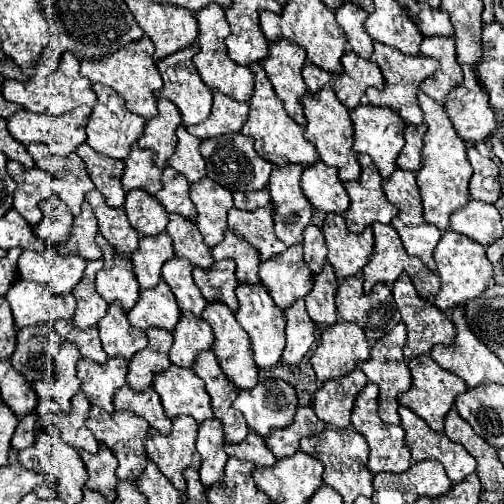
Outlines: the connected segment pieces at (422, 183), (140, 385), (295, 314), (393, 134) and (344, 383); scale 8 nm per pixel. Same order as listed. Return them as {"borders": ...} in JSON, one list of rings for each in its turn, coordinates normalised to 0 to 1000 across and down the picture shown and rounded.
{"borders":[[[[831,183],[831,210],[839,218],[843,242],[851,250],[843,266],[843,290],[839,290],[839,333],[827,341],[827,365],[835,377],[839,397],[839,429],[847,444],[867,448],[871,456],[891,456],[895,421],[907,413],[919,413],[923,401],[931,401],[931,357],[938,345],[938,333],[927,317],[923,282],[907,270],[887,222],[871,202]]],[[[296,651],[292,671],[296,683],[280,698],[272,698],[272,706],[264,706],[264,714],[256,718],[252,762],[256,770],[264,770],[264,778],[288,778],[292,770],[304,770],[308,746],[339,726],[331,706],[343,683],[339,659],[319,651]]],[[[589,595],[565,619],[565,635],[569,635],[569,647],[565,647],[569,683],[562,694],[562,718],[573,726],[589,726],[625,675],[625,643],[609,623],[601,595]]],[[[716,206],[712,214],[704,214],[696,222],[696,238],[700,238],[700,254],[704,254],[704,302],[712,306],[732,306],[752,337],[752,345],[760,349],[760,357],[768,357],[784,337],[788,337],[788,310],[796,302],[796,294],[804,290],[804,274],[800,274],[800,254],[804,242],[796,242],[796,234],[772,218],[772,214],[756,214],[756,210],[736,210],[736,206]]],[[[712,734],[696,738],[681,754],[645,758],[621,786],[625,821],[665,849],[685,849],[696,841],[696,817],[708,778],[728,762],[724,742]]]]}

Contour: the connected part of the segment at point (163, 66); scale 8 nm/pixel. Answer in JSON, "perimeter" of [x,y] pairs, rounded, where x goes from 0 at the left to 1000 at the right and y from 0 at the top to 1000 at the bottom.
{"perimeter":[[[379,87],[371,91],[367,99],[355,99],[331,115],[323,115],[319,123],[312,123],[312,135],[319,143],[319,155],[323,155],[323,175],[308,183],[312,194],[331,194],[339,198],[355,226],[359,226],[359,246],[363,250],[379,250],[379,246],[395,246],[395,242],[407,242],[415,222],[419,222],[419,202],[423,202],[423,187],[419,179],[407,171],[407,163],[399,159],[387,127],[383,127],[383,111],[395,103],[395,87]]]}

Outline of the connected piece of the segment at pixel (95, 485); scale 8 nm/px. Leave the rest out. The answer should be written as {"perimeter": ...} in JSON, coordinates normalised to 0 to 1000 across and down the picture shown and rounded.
{"perimeter":[[[196,889],[192,901],[177,901],[177,897],[161,897],[161,909],[173,925],[173,968],[177,972],[192,972],[200,976],[216,996],[228,992],[228,964],[232,964],[232,909],[224,905],[224,897],[216,897],[216,889]]]}

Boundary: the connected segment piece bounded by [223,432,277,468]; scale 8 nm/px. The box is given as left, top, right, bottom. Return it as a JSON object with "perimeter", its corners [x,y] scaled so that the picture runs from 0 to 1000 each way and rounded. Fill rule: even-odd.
{"perimeter":[[[494,857],[490,869],[474,881],[446,881],[442,893],[450,897],[450,905],[474,909],[474,913],[494,913],[514,929],[534,929],[550,917],[542,897],[526,881],[526,869],[510,865],[506,857]]]}

